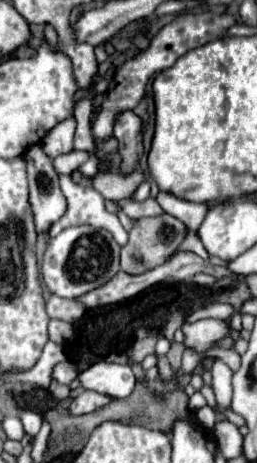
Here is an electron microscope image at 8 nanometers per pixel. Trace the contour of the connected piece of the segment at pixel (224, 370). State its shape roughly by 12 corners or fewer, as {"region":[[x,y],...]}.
{"region":[[216,359],[212,389],[222,409],[231,406],[233,372]]}

